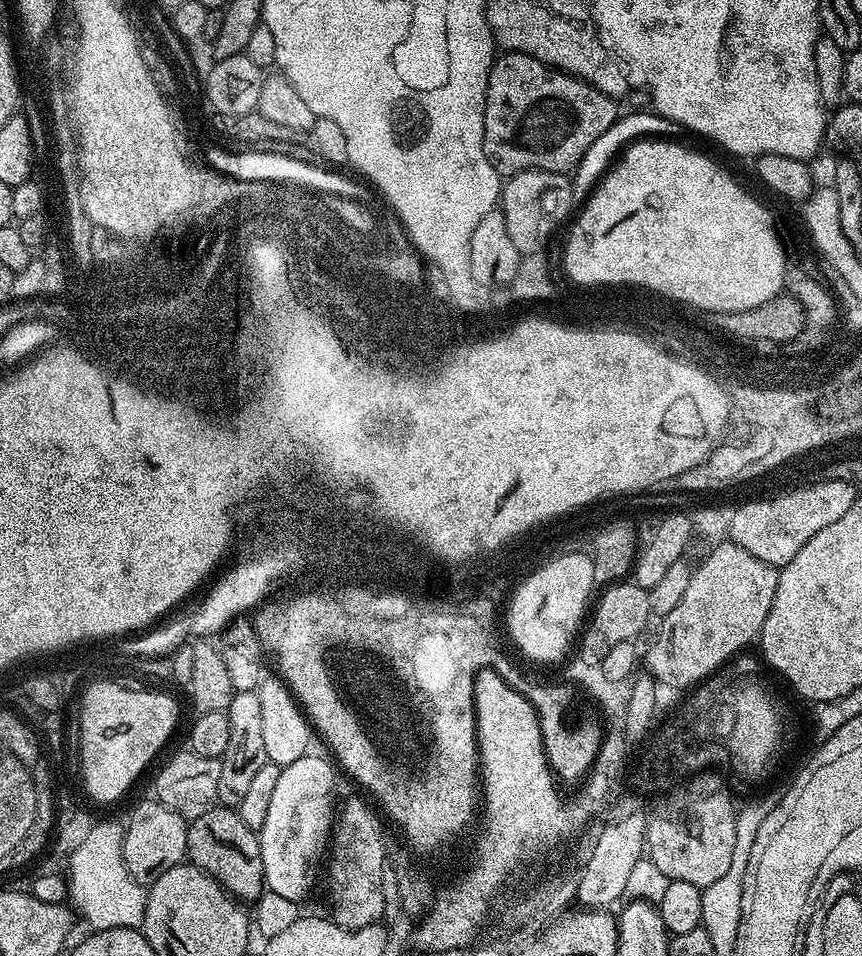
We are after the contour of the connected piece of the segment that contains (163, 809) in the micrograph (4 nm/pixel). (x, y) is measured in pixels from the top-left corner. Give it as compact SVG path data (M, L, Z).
M144 800L128 816L128 824L123 825L124 841L122 842L122 858L126 862L126 870L145 886L150 886L166 870L185 863L188 855L189 821L174 810L170 810L159 800Z

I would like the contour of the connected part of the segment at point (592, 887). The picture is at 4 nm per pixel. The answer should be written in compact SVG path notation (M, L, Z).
M624 812L600 832L584 869L578 872L576 900L585 909L608 910L616 899L620 900L629 881L630 870L646 852L646 816L642 812Z

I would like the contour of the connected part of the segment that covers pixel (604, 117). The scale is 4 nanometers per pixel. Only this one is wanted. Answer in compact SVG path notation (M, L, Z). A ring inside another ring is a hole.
M505 51L500 55L493 59L486 86L484 149L491 167L505 177L522 170L571 173L580 165L586 150L590 150L590 146L594 146L594 142L598 142L598 138L602 138L602 134L614 126L618 119L617 101L579 76L551 68L530 54Z

